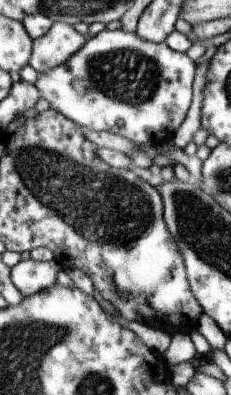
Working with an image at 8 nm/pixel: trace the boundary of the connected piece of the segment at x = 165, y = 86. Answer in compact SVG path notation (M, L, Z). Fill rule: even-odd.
M104 29L88 39L82 50L78 50L64 64L38 74L35 85L52 108L72 119L80 128L116 132L138 144L155 146L170 140L190 112L196 63L188 54L172 50L165 42L142 40L137 32Z

